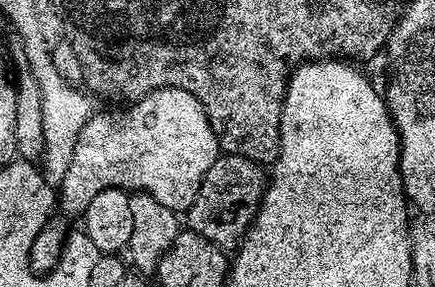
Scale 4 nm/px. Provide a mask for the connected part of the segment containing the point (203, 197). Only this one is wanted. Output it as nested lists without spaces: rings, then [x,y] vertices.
[[[223,153],[204,172],[204,180],[196,192],[196,200],[184,211],[185,225],[192,232],[204,236],[212,244],[221,246],[230,252],[241,243],[246,231],[258,215],[258,205],[262,202],[262,193],[268,185],[267,175],[262,174],[263,167],[239,154]]]

